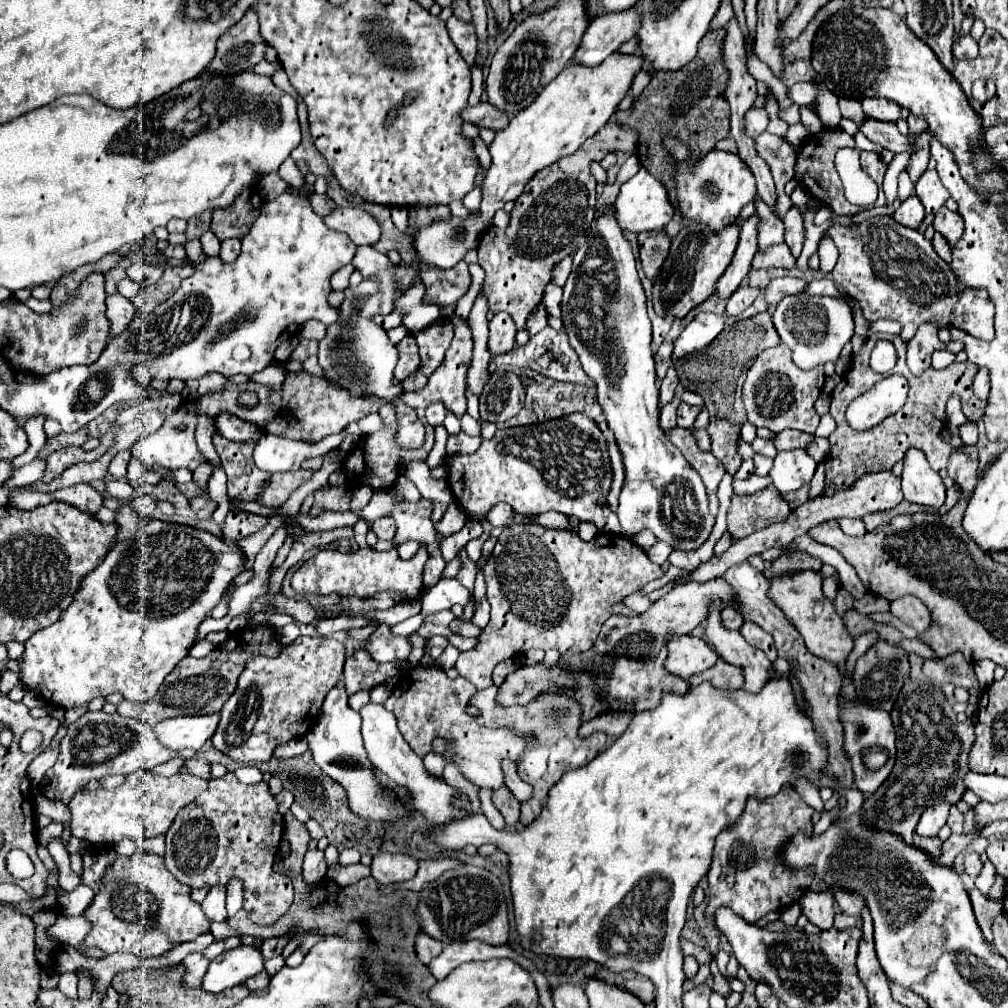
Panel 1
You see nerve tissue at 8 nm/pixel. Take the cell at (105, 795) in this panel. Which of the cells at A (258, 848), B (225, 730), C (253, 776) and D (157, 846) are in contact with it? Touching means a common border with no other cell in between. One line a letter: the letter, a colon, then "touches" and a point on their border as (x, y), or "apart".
A: touches (186, 806)
B: apart
C: apart
D: touches (152, 836)

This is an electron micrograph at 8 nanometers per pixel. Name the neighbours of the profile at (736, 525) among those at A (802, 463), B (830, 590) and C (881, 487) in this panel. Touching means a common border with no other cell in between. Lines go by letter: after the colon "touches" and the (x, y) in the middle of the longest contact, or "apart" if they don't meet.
A: touches (777, 489)
B: apart
C: touches (765, 528)

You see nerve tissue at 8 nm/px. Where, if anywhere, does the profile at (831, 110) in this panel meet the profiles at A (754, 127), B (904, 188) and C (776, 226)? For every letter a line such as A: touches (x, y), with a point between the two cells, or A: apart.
A: apart
B: apart
C: apart

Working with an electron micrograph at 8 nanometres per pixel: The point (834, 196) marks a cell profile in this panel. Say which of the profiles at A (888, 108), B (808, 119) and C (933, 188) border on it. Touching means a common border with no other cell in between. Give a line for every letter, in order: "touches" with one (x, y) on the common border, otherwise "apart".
A: apart
B: touches (817, 131)
C: apart

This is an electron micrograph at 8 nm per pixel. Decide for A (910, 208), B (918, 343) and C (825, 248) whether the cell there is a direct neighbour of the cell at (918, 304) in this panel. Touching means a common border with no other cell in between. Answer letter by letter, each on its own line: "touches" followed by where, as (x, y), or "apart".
A: touches (902, 224)
B: touches (920, 326)
C: touches (837, 250)

